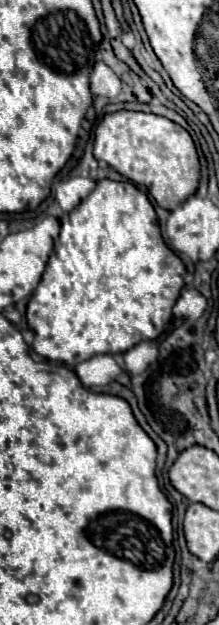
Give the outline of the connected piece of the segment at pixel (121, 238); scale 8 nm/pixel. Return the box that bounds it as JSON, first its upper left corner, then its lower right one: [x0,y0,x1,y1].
[26,180,186,366]

